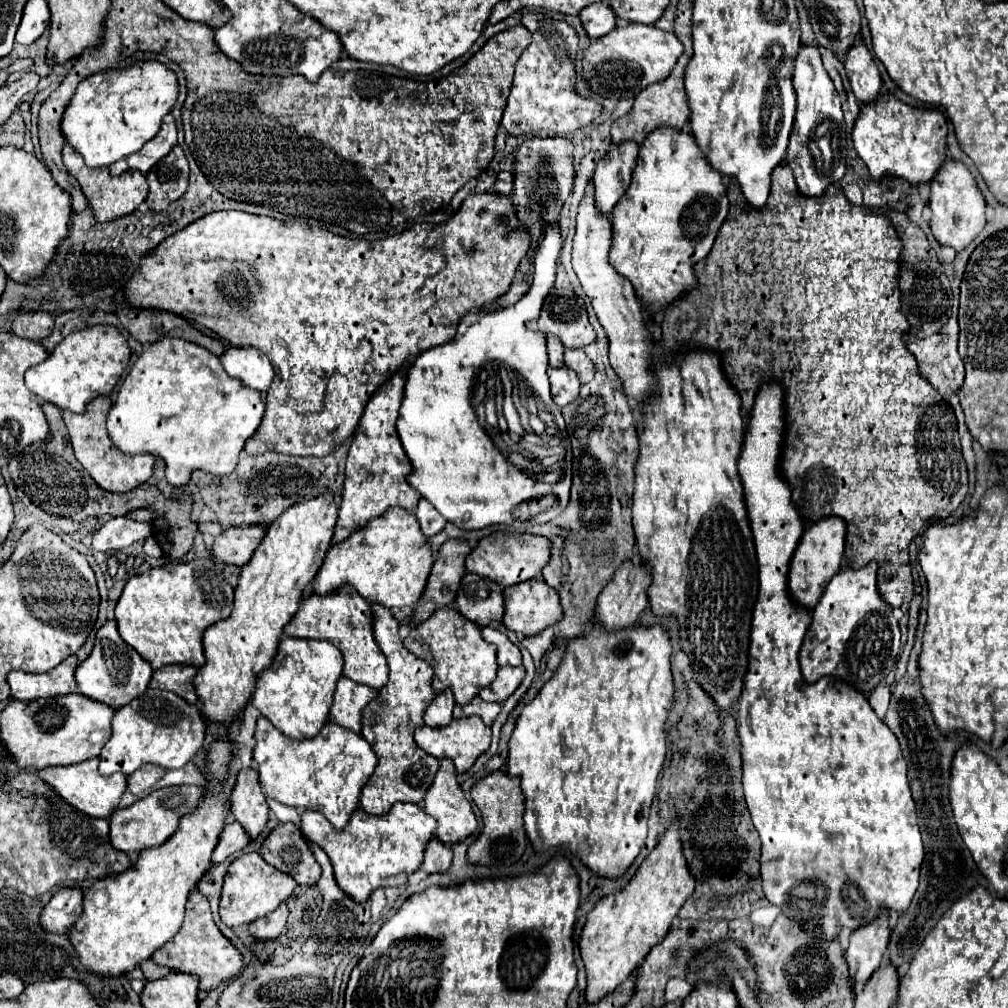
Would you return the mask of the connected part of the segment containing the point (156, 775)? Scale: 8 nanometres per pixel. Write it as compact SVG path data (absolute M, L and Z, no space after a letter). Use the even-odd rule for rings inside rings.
M147 764L147 766L135 770L133 774L127 776L127 790L131 794L141 794L141 792L149 790L155 782L159 782L163 778L163 774L165 774L163 768L157 768L153 764Z

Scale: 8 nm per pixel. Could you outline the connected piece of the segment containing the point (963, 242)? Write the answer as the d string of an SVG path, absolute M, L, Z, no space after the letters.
M949 160L943 164L939 174L935 174L935 180L931 180L931 230L933 236L939 240L939 244L951 246L957 252L963 250L985 226L985 198L981 190L977 188L977 182L969 168L959 160Z

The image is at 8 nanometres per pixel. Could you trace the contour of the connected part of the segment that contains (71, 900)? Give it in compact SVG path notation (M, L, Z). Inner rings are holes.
M61 888L51 902L43 908L43 916L39 916L39 924L47 928L47 932L67 932L81 914L83 892L77 888Z

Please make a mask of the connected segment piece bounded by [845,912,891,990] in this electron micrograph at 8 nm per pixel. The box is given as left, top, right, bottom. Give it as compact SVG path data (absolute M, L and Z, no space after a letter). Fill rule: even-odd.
M879 912L879 916L871 924L865 924L865 928L851 932L851 942L845 956L851 980L857 990L861 990L861 986L879 968L883 952L889 944L889 934L889 912Z

